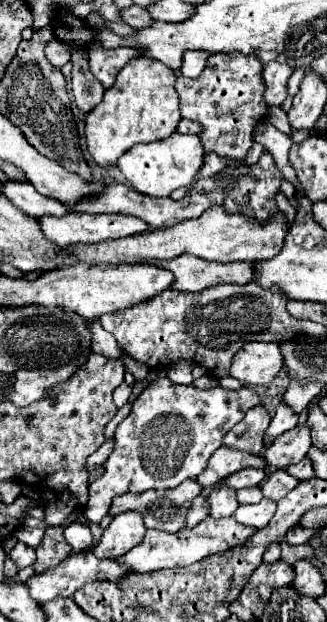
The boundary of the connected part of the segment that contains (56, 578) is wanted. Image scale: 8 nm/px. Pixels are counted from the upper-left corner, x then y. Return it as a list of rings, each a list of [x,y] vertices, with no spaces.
[[[84,552],[84,554],[72,554],[66,560],[62,560],[58,566],[30,576],[24,584],[28,586],[30,596],[36,602],[44,604],[44,602],[50,602],[58,596],[72,596],[78,588],[82,588],[84,584],[90,584],[94,580],[116,580],[116,578],[122,578],[124,574],[128,574],[128,572],[130,570],[124,570],[124,566],[116,566],[116,560],[100,560],[92,552]]]

